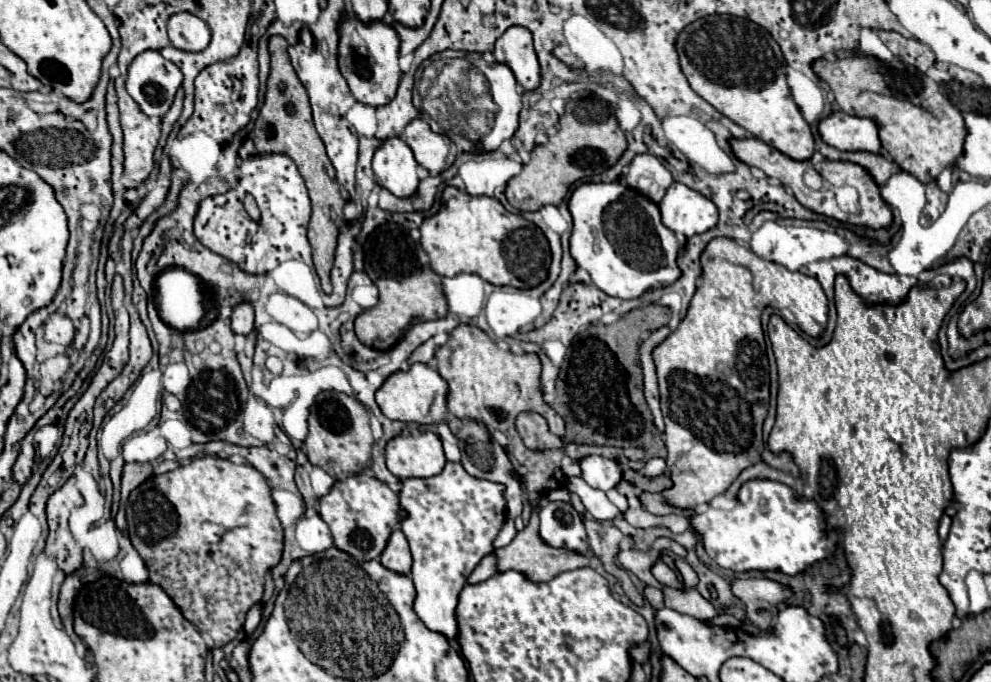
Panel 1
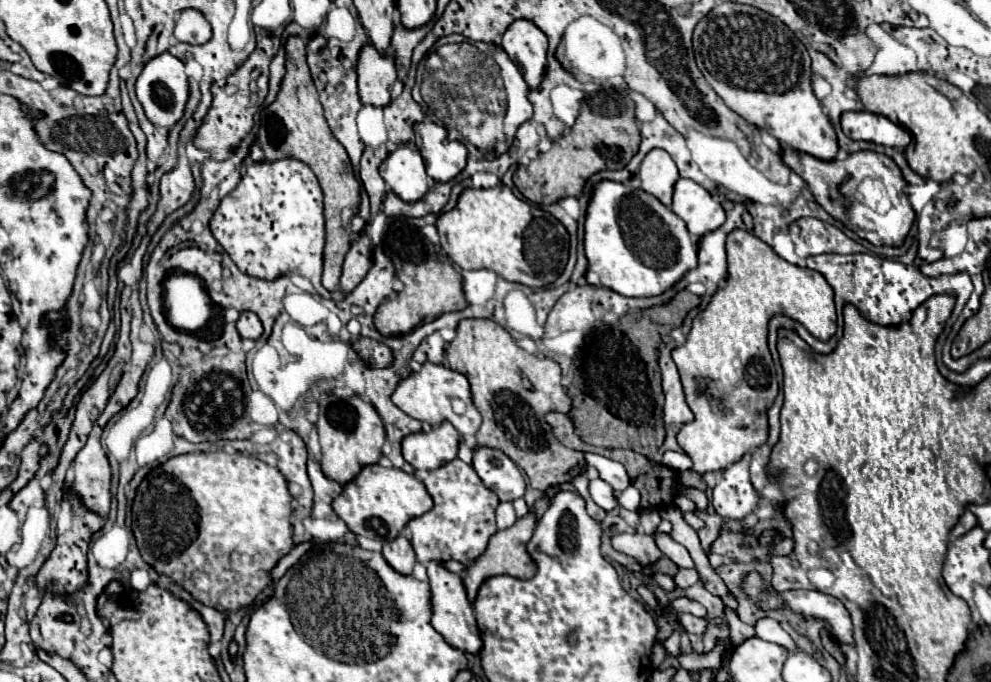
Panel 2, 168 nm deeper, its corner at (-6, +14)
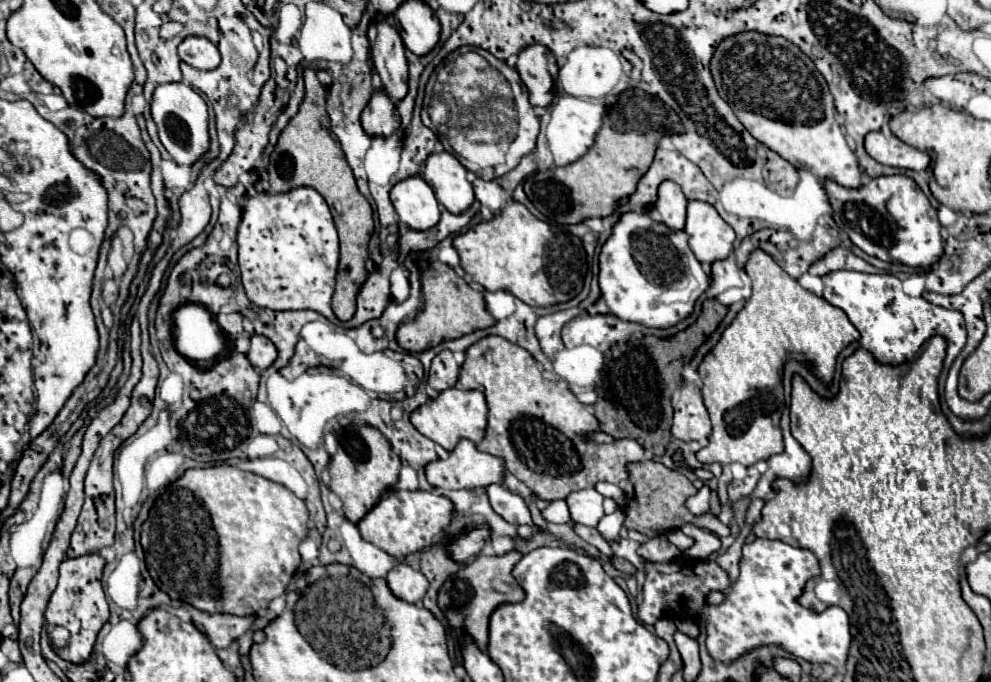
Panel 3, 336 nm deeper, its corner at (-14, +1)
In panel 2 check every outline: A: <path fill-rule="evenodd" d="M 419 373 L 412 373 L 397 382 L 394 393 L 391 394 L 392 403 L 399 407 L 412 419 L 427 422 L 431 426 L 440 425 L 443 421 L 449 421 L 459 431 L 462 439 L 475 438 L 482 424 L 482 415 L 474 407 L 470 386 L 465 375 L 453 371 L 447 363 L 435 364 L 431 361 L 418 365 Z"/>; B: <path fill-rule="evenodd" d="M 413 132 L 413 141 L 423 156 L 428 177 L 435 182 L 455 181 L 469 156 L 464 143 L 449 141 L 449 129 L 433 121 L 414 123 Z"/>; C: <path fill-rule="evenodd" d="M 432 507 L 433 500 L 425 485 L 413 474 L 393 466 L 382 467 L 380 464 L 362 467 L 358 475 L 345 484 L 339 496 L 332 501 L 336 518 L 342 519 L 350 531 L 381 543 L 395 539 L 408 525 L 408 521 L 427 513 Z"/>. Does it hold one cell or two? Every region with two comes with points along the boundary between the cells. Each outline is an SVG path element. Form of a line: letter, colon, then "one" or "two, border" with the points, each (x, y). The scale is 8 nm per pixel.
A: one
B: one
C: one

